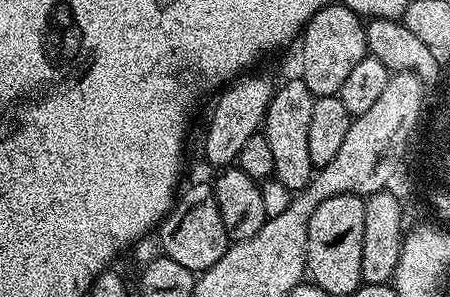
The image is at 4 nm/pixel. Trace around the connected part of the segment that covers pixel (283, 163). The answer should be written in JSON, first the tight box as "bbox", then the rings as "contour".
{"bbox":[261,77,316,193],"contour":[[[295,77],[288,83],[279,83],[272,95],[267,112],[263,118],[261,133],[273,153],[273,178],[281,181],[285,189],[292,193],[303,191],[310,185],[313,168],[309,161],[309,120],[313,113],[316,96],[312,95],[309,85],[302,77]]]}

